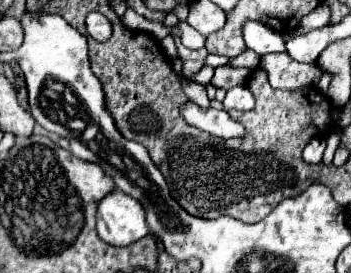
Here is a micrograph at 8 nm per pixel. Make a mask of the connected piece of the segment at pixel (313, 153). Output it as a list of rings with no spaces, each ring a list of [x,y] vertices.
[[[324,138],[312,139],[303,150],[302,157],[309,164],[318,164],[322,161],[325,148]]]

